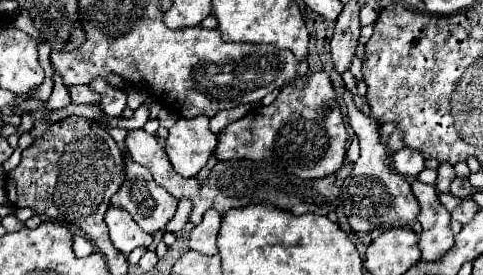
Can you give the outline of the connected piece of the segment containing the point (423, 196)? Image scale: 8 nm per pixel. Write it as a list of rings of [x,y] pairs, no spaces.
[[[415,179],[411,181],[411,189],[421,205],[419,223],[423,227],[423,233],[419,239],[419,247],[421,247],[423,259],[435,259],[445,251],[449,251],[453,245],[455,235],[449,227],[451,213],[441,205],[433,185],[425,185]]]

